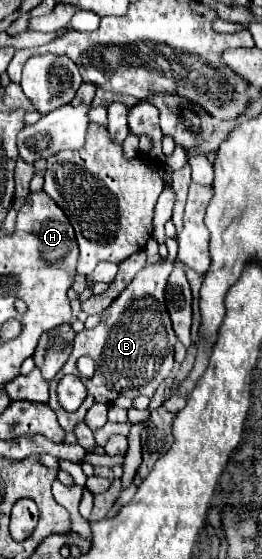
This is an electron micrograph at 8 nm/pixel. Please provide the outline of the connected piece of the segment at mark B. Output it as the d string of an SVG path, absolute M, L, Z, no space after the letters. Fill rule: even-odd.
M161 260L157 264L145 266L137 272L133 282L119 294L119 298L101 314L101 322L91 328L83 330L75 336L73 354L63 370L49 382L49 402L47 406L55 410L59 424L65 432L75 432L75 426L85 418L85 412L97 404L111 404L117 396L137 398L147 396L153 398L157 386L171 374L173 368L173 346L177 336L171 326L171 318L165 306L165 284L173 270L173 262ZM91 356L95 360L95 374L93 378L83 380L87 386L87 400L81 404L77 412L65 412L57 402L57 384L65 374L77 374L75 358Z

